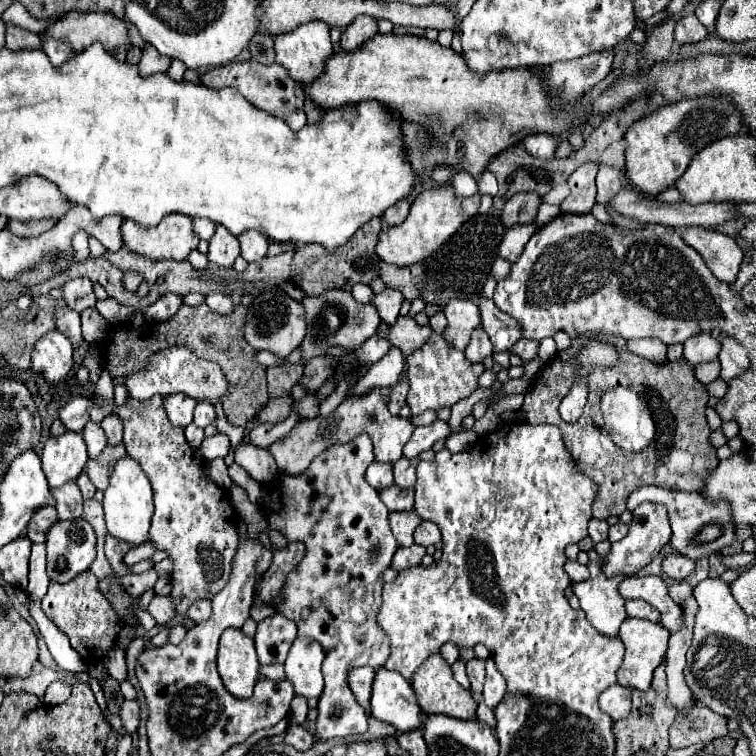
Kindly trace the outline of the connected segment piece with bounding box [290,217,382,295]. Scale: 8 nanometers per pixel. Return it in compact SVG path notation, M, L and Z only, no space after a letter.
M374 217L366 225L362 225L356 231L356 235L348 239L348 243L340 245L334 251L326 251L322 245L316 245L316 243L300 245L292 261L292 273L290 273L292 283L304 289L308 295L322 295L324 291L330 291L330 289L352 291L356 283L368 285L372 279L378 277L380 259L376 257L376 241L380 231L382 231L382 219Z

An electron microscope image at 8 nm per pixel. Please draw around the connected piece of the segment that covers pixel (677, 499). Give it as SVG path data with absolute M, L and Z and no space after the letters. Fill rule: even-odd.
M640 487L638 491L634 491L628 499L628 505L640 505L644 501L656 501L656 503L664 503L668 507L668 515L670 515L670 527L672 527L672 537L670 537L670 545L684 557L688 559L700 559L704 555L710 553L718 553L722 547L730 545L734 541L734 529L732 521L728 521L728 507L726 505L708 505L708 501L704 501L704 497L700 497L700 493L686 493L686 491L672 491L672 489L664 489L664 487ZM714 523L722 529L720 537L710 541L710 543L702 543L702 541L694 541L698 531L708 525Z

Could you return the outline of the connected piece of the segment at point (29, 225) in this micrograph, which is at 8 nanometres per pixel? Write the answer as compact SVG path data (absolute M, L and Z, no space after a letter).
M8 219L6 223L6 229L18 237L36 237L48 229L54 227L54 221L52 219L32 219L32 221L16 221L16 219Z

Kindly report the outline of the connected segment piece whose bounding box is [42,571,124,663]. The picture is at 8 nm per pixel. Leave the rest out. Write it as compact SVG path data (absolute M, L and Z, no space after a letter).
M84 571L68 583L50 581L48 593L42 599L42 611L70 639L72 649L78 651L78 655L88 663L102 661L106 653L116 645L118 633L124 627L106 597L100 593L98 577L92 571Z

